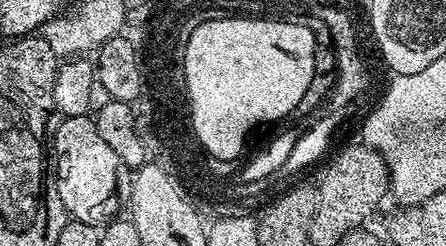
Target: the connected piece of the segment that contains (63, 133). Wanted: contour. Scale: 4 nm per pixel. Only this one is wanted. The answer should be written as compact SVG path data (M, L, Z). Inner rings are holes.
M91 116L64 117L61 122L56 129L56 161L54 157L58 195L71 220L103 226L120 205L116 188L120 185L121 161L110 144L102 139Z

